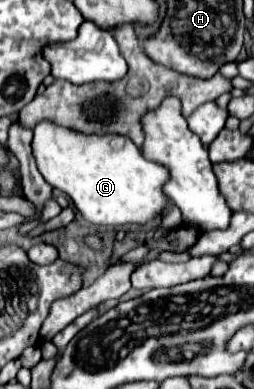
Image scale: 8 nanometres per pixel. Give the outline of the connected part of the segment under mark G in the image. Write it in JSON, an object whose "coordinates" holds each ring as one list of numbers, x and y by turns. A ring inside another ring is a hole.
{"coordinates":[[39,122,33,128,31,148,41,176,53,188,65,192,91,224,147,224,169,206,161,190,169,172,161,164,143,158,141,150,129,138,115,134,75,134,75,130,67,130,65,126]]}

